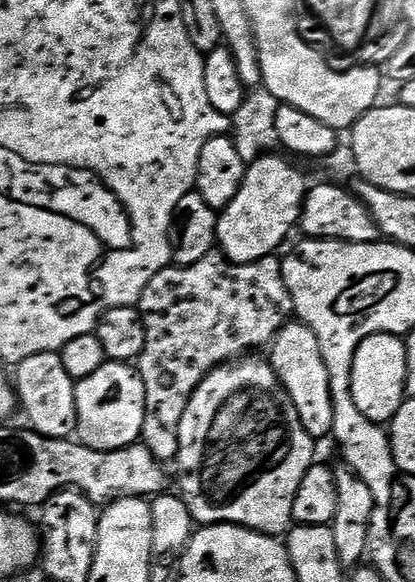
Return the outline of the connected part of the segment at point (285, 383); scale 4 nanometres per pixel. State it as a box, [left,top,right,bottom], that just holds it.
[267,322,335,442]

